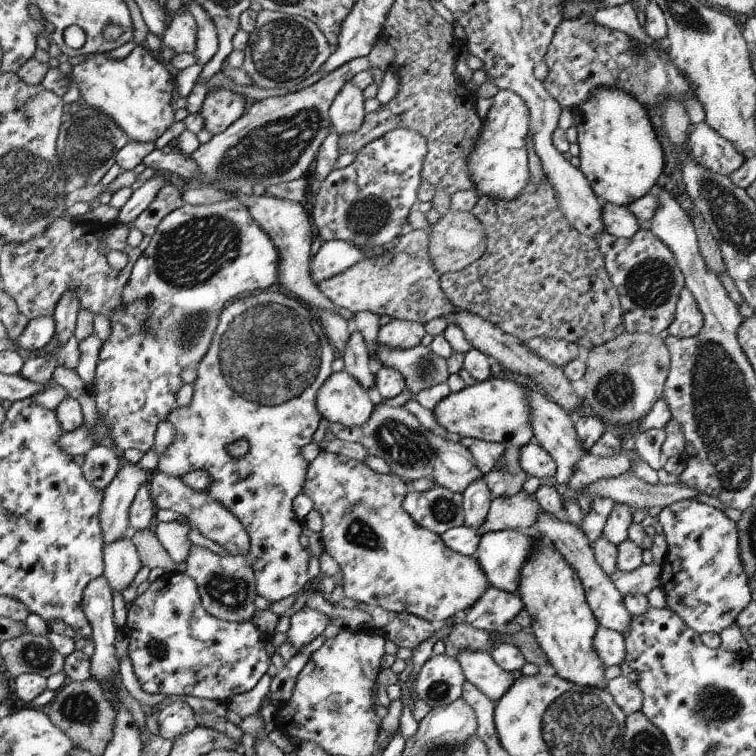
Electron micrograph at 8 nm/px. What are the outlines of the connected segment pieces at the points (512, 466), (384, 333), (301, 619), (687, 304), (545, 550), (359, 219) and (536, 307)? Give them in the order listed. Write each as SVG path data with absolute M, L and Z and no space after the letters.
M507 447L504 464L483 476L492 499L516 496L523 489L527 478L526 472L518 464L518 452L519 449Z
M392 319L392 322L379 329L377 340L379 344L386 348L404 350L420 345L425 336L426 330L424 324Z
M304 607L291 617L290 630L285 633L285 637L299 653L304 646L320 636L329 624L330 620L324 612Z
M688 288L680 290L674 322L667 330L677 338L694 337L700 333L704 324L704 316Z
M533 533L533 537L536 537L534 548L522 566L517 592L517 596L522 600L522 605L531 617L532 634L540 650L544 652L546 660L556 671L556 676L560 676L572 684L582 686L582 688L602 688L606 666L594 650L594 636L596 636L600 625L588 605L580 578L578 578L576 570L554 548L552 542L538 537L537 533Z
M410 128L386 132L366 144L352 164L334 168L315 186L313 226L322 241L344 240L356 248L380 248L400 238L402 224L417 201L422 164L428 154L426 138Z
M547 179L539 185L530 184L510 202L495 202L494 198L484 196L471 214L485 227L486 251L462 271L440 276L440 287L452 306L479 315L522 341L537 337L561 339L592 349L626 332L619 295L605 270L598 242L567 223Z

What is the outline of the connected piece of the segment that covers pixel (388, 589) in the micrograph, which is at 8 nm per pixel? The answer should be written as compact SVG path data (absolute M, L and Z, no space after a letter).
M322 451L309 461L303 494L313 501L314 509L322 516L320 533L324 551L337 562L344 574L341 586L345 598L372 608L382 607L391 614L409 613L440 626L448 618L466 612L490 585L483 568L472 556L450 550L442 543L440 535L419 526L402 510L409 489L409 484L393 473L378 474L365 462Z

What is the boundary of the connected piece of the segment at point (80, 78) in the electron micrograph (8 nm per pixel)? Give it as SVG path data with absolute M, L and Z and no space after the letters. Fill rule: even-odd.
M138 45L124 60L112 60L102 52L90 54L72 68L85 105L106 113L128 140L140 144L156 142L175 122L172 92L176 90L174 71L156 54L150 56L146 45Z

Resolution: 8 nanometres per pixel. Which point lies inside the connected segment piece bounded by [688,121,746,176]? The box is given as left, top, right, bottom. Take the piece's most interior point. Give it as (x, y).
(710, 150)

